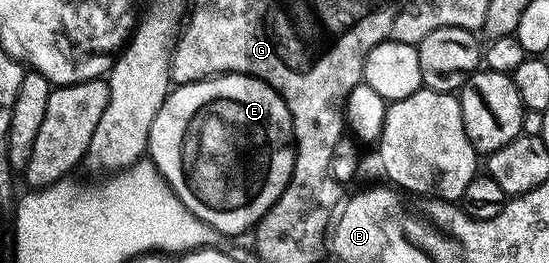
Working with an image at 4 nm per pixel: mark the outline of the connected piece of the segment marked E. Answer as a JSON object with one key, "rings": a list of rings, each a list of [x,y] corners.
{"rings":[[[222,73],[216,77],[207,77],[203,81],[192,81],[186,85],[176,86],[159,107],[155,119],[151,123],[149,132],[148,160],[161,173],[163,179],[172,187],[173,193],[204,225],[210,225],[218,235],[225,233],[245,233],[256,226],[268,209],[279,199],[279,195],[287,187],[289,176],[293,170],[293,146],[291,144],[291,115],[287,111],[287,103],[268,85],[258,77],[248,77],[245,73]]]}

